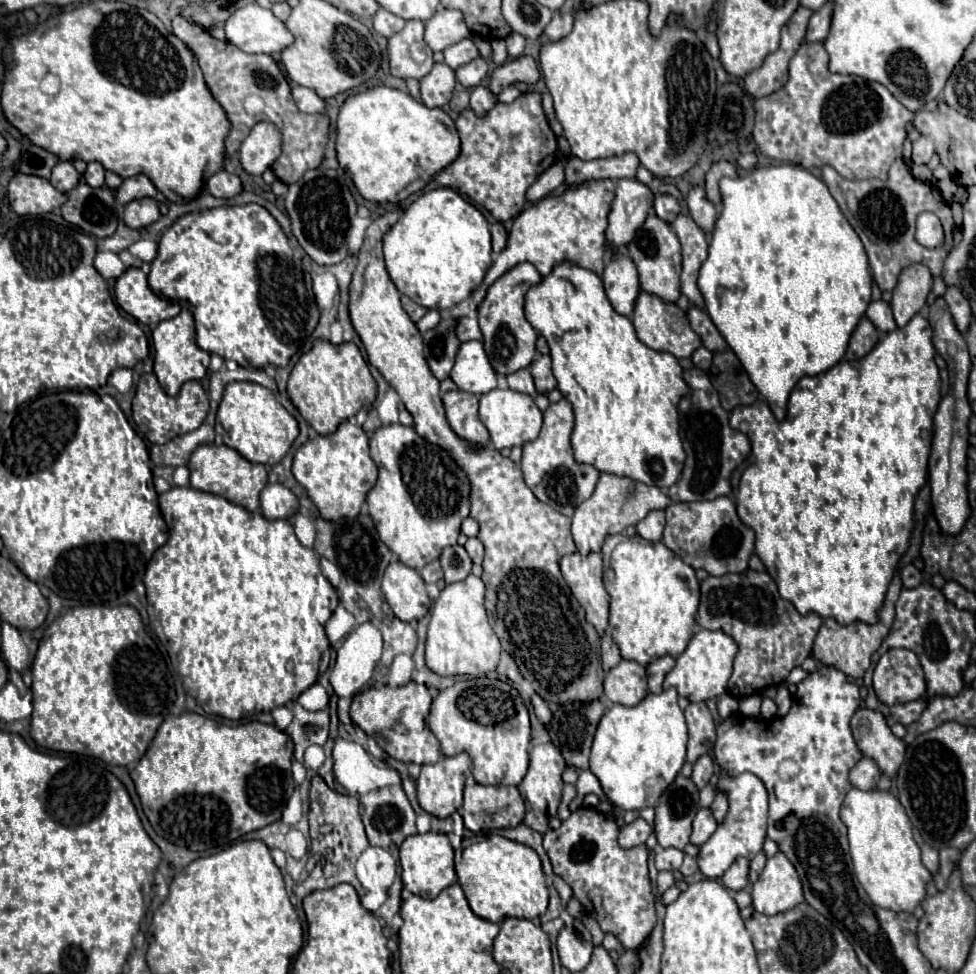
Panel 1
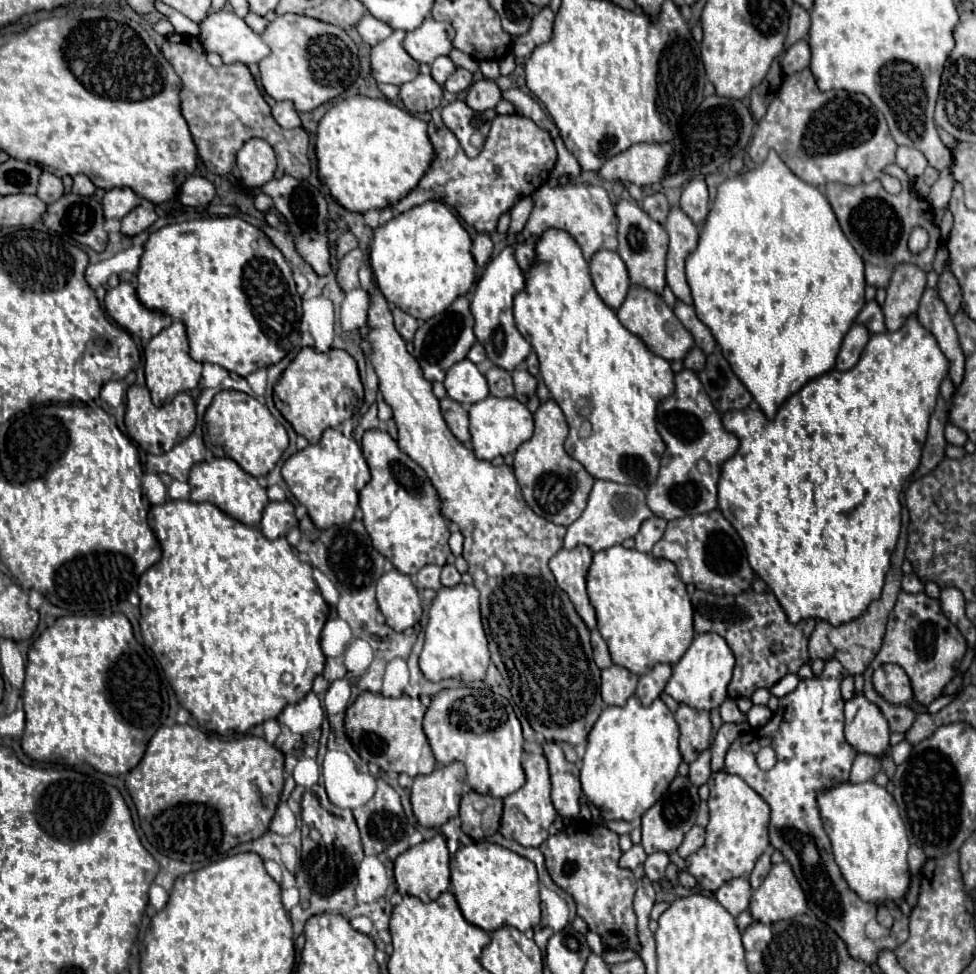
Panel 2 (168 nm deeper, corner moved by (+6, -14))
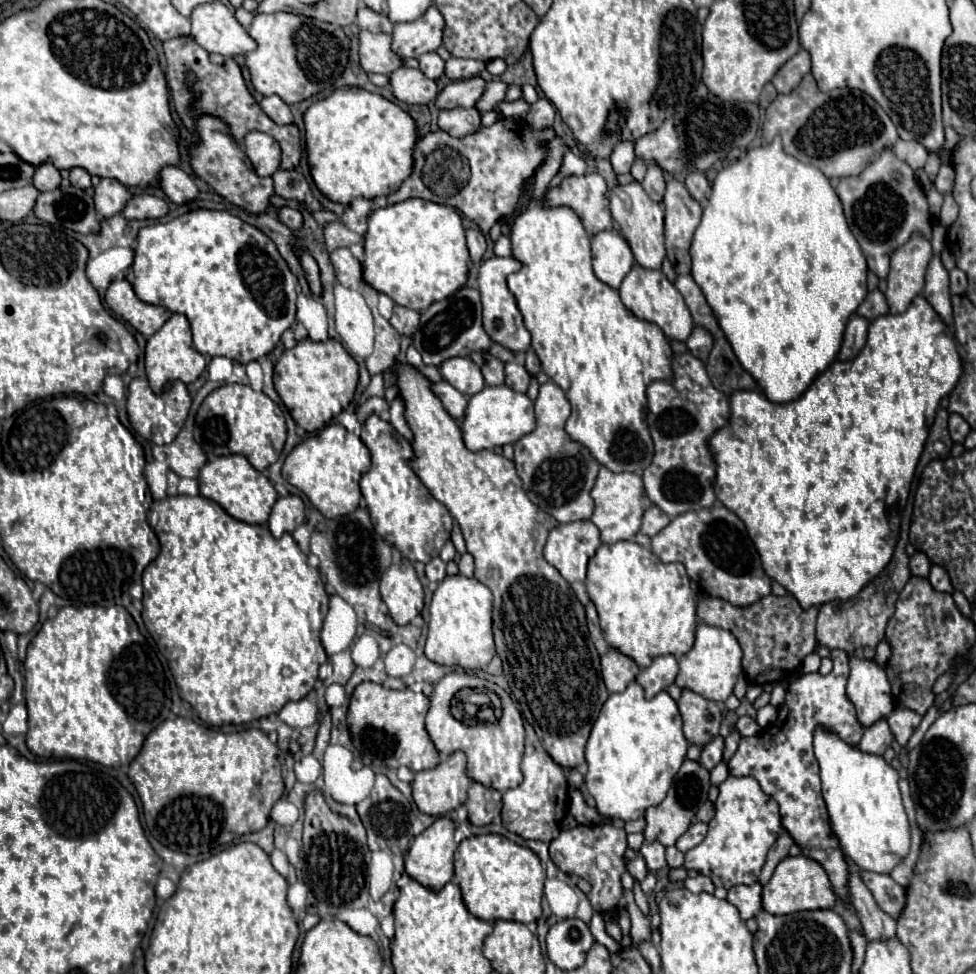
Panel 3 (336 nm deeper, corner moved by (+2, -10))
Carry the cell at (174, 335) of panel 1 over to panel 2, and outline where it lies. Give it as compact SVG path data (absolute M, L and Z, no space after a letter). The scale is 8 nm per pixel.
M174 321L170 327L160 331L156 337L150 339L150 343L144 349L144 371L146 371L146 387L152 393L152 403L156 407L162 407L174 399L174 395L182 391L190 391L198 385L202 363L194 361L188 355L188 339L186 329L182 321Z

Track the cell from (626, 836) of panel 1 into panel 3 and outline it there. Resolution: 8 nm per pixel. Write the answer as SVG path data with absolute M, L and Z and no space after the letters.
M636 855L632 861L628 861L628 871L636 881L644 881L644 877L648 875L648 869L642 855Z

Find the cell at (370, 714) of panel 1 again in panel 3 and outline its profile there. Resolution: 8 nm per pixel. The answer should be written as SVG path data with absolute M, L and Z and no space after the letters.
M360 683L352 697L348 709L348 725L354 747L362 753L362 759L382 761L386 767L406 765L412 771L422 771L436 767L440 755L424 729L424 717L428 713L430 699L424 693L414 693L412 689L386 689L378 683Z

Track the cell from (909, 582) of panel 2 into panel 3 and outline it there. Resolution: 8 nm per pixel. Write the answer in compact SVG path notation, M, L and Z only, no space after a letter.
M916 551L912 555L912 559L910 559L910 571L916 577L928 577L928 573L930 573L930 559L922 551Z

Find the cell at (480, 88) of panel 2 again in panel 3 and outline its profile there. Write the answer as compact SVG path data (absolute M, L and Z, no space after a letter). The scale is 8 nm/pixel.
M472 77L464 81L448 83L436 97L434 105L438 109L454 109L454 107L474 107L478 97L484 93L486 81L482 77Z

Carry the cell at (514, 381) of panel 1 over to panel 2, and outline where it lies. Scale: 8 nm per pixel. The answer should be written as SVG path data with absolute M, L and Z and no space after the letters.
M492 367L486 375L488 379L488 387L490 387L490 395L494 397L514 397L514 385L512 385L512 377L508 371L500 369L500 367Z

